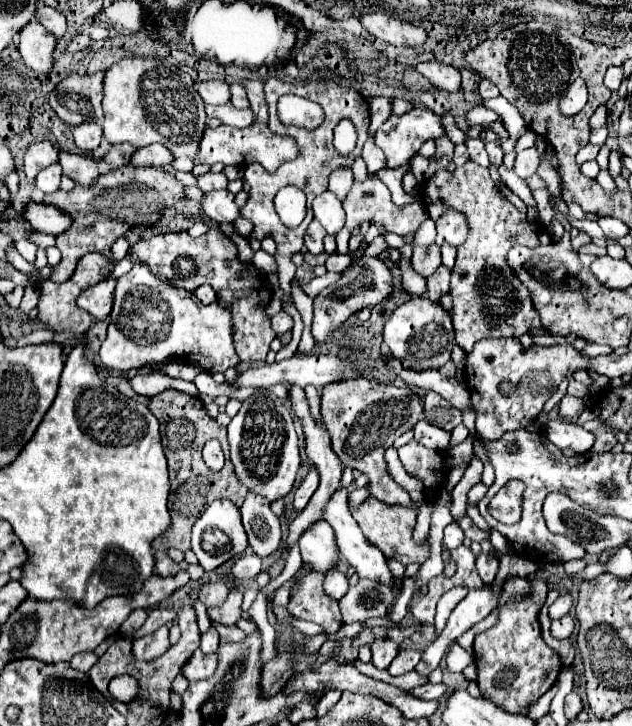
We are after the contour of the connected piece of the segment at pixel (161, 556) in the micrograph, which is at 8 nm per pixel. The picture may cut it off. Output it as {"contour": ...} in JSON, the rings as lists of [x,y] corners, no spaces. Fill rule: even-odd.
{"contour":[[[155,551],[155,571],[159,575],[171,575],[179,571],[179,565],[165,553],[165,551]]]}

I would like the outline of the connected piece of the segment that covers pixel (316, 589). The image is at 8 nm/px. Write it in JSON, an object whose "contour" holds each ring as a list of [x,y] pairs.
{"contour":[[[309,573],[291,593],[289,613],[297,619],[319,623],[327,635],[343,625],[339,603],[331,601],[323,591],[323,573]]]}

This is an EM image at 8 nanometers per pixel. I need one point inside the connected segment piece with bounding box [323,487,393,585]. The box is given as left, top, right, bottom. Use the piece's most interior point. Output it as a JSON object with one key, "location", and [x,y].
{"location":[368,562]}

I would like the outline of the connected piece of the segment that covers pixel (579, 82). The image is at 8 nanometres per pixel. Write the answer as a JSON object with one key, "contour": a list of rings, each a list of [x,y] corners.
{"contour":[[[575,79],[567,93],[561,97],[559,101],[559,111],[563,117],[573,117],[577,115],[587,103],[587,87],[585,87],[585,81],[583,79]]]}

